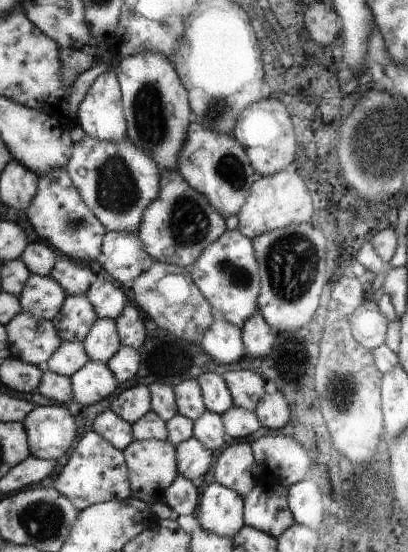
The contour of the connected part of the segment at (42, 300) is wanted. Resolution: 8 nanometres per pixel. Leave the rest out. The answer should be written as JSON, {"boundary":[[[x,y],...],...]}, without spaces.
{"boundary":[[[31,273],[31,284],[21,296],[25,312],[53,321],[62,312],[66,289],[51,276]]]}

